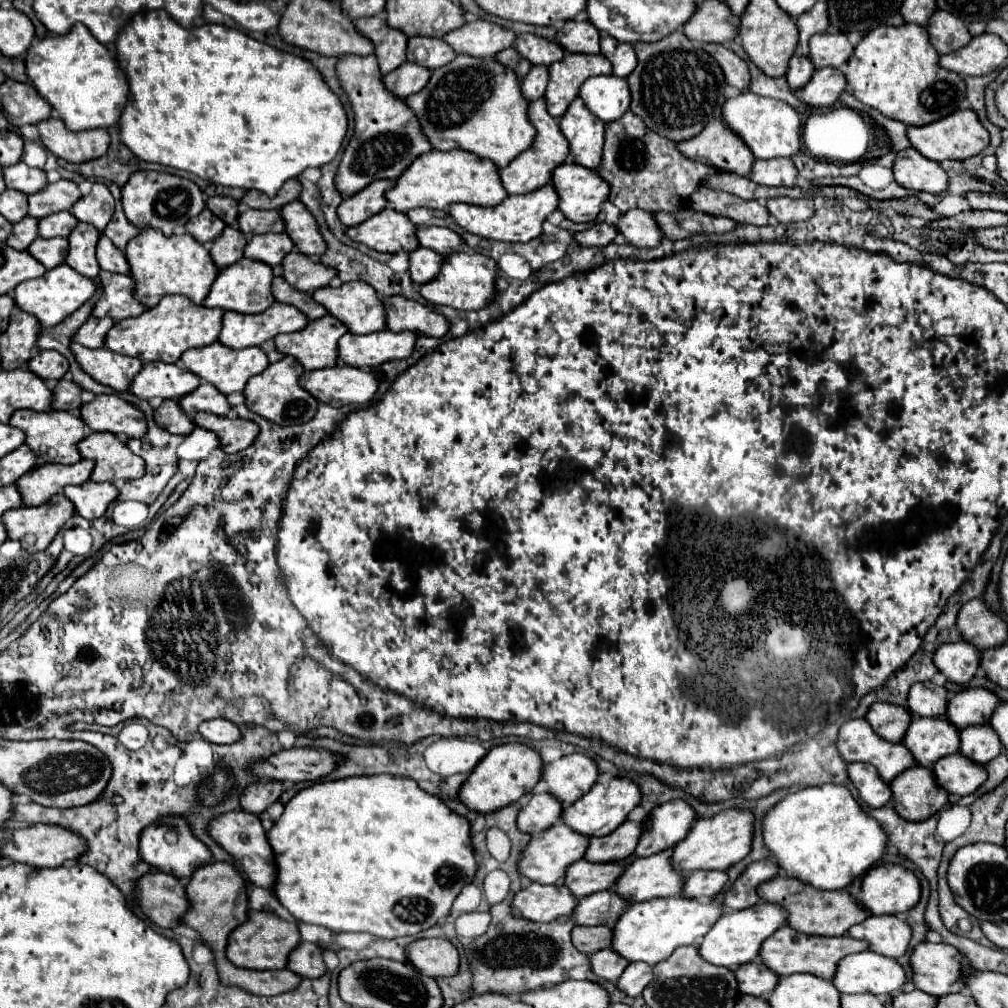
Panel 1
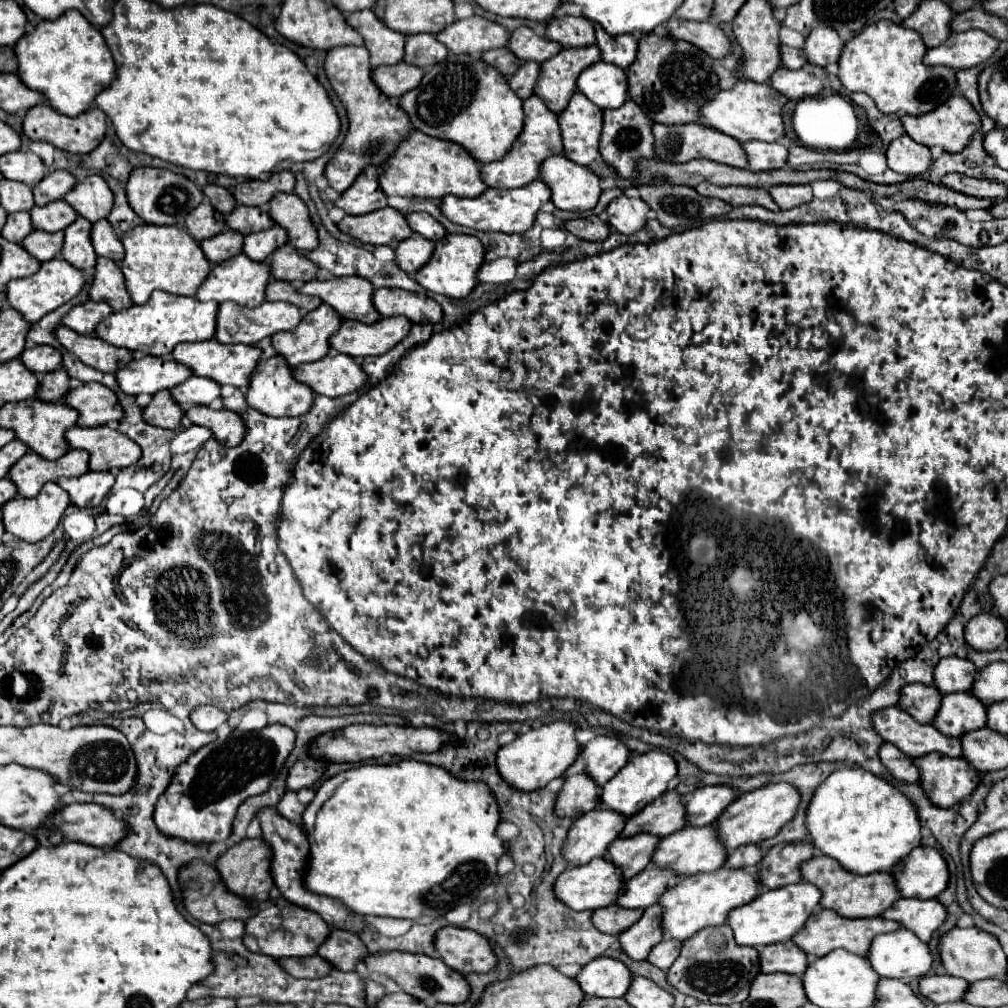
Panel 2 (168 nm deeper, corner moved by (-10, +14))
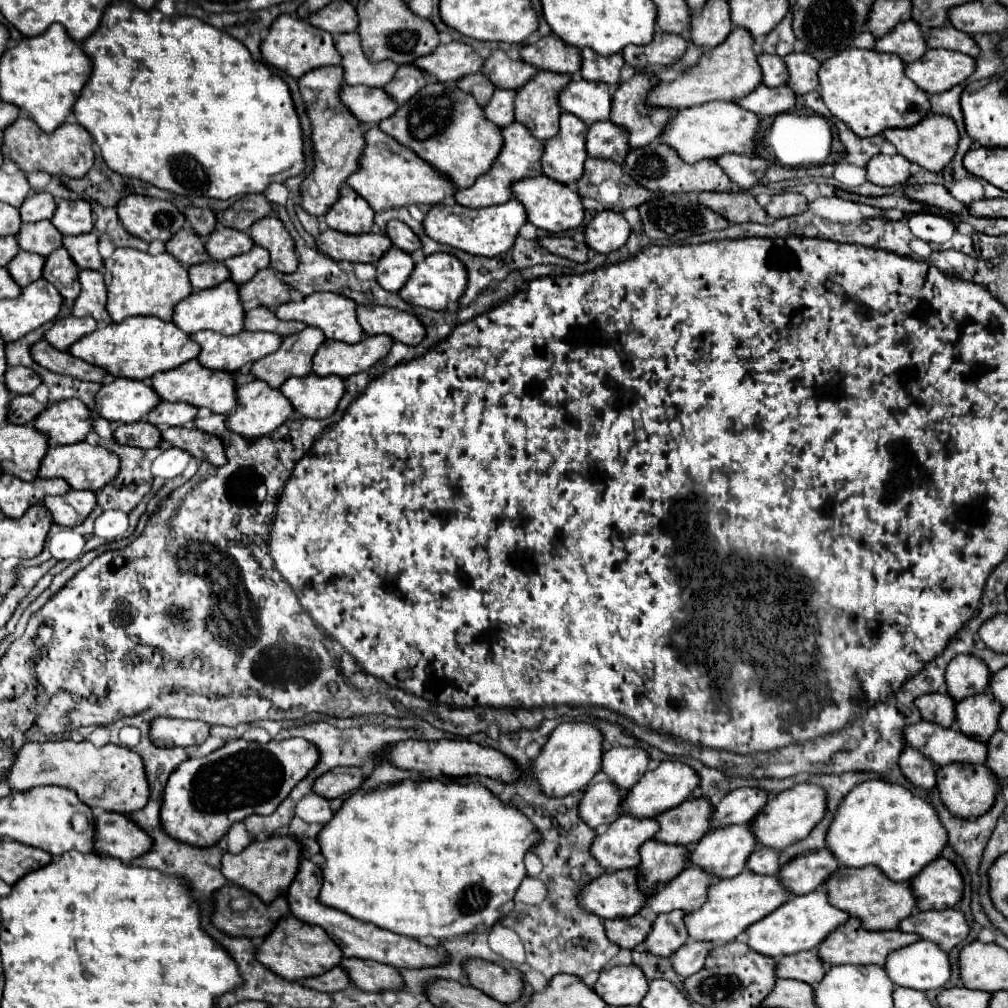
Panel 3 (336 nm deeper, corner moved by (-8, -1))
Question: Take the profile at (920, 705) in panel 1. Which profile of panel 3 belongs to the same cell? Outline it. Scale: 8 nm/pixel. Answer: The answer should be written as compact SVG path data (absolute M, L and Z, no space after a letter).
M957 656L945 672L947 694L959 702L969 696L985 692L989 684L989 670L975 656Z

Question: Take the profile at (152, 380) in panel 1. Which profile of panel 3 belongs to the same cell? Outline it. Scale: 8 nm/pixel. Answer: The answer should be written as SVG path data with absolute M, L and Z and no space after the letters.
M115 378L97 394L99 414L113 422L143 420L159 402L161 396L153 390L153 386L143 380L129 378Z

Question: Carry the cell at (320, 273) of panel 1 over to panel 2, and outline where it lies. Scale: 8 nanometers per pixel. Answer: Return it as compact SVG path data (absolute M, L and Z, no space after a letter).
M289 243L275 249L275 253L271 253L269 261L271 261L271 275L279 281L291 281L293 285L311 281L311 279L315 279L315 273L317 273L317 265L311 263L309 259L305 259Z

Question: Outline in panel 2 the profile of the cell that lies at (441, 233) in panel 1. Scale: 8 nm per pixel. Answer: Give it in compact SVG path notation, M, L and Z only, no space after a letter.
M409 213L407 223L413 229L413 233L417 233L417 235L429 239L429 241L439 241L445 235L445 229L441 227L441 223L435 221L427 213Z

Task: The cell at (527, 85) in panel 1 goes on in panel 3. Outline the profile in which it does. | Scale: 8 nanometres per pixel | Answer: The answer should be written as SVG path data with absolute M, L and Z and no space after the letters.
M497 90L493 94L493 100L485 106L489 120L493 120L497 126L511 124L515 120L515 96L517 90Z

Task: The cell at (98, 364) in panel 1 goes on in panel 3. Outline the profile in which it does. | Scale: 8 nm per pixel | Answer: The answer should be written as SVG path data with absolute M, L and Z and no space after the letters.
M39 340L37 344L31 346L31 356L35 362L39 362L41 366L57 372L57 374L67 374L73 376L77 380L87 380L87 382L103 382L105 376L109 376L109 372L101 366L89 364L85 360L75 358L71 352L63 352L53 348L47 340Z

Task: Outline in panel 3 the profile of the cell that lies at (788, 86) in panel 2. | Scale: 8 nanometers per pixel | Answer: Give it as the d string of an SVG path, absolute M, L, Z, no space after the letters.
M761 84L749 96L741 98L739 104L761 118L769 118L793 110L797 106L797 94L789 86L767 88L765 84Z

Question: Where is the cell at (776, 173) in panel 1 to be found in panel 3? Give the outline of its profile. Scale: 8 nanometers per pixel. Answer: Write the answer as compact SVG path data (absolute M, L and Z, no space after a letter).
M725 154L725 156L719 156L717 162L741 190L753 188L769 168L769 162L759 156L749 158L741 154Z

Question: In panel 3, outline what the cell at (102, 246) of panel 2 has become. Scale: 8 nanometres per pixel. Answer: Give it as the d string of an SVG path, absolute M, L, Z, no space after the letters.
M81 234L81 236L65 236L63 246L69 250L71 258L77 262L79 268L101 270L103 258L97 250L97 236L95 234Z

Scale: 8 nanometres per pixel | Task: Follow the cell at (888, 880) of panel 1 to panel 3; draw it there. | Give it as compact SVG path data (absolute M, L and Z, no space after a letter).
M945 858L927 864L909 884L917 900L917 910L953 908L963 894L961 874Z

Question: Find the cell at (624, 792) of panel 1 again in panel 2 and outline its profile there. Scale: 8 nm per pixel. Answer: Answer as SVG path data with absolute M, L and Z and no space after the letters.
M655 749L655 751L647 751L643 755L635 755L613 779L609 779L603 785L601 803L613 811L619 811L619 813L631 817L631 815L639 813L645 805L655 801L659 795L663 795L667 791L669 781L675 775L677 775L677 761L665 751Z

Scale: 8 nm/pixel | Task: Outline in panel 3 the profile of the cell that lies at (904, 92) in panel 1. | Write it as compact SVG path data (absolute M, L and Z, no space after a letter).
M847 48L845 52L829 58L823 62L819 70L821 82L821 96L833 116L841 118L857 136L875 136L889 128L911 128L919 124L925 116L931 114L931 96L921 90L915 82L911 82L905 74L905 62L897 54L877 52L877 50L861 50L861 48Z

